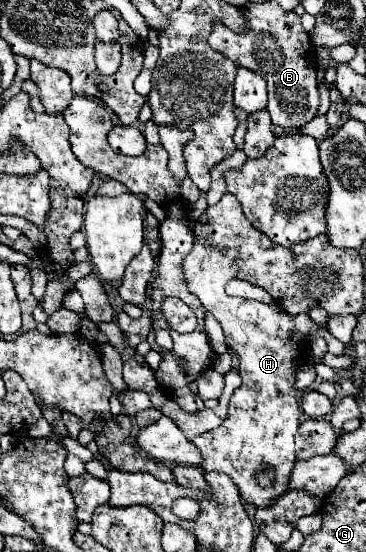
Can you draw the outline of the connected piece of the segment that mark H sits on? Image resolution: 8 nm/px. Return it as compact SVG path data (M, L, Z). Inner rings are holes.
M196 239L192 253L188 253L184 259L184 277L188 281L188 289L194 291L204 309L220 321L226 345L238 359L238 367L234 365L234 369L242 377L242 385L230 399L230 409L224 423L212 429L208 435L198 435L194 445L202 453L204 471L230 475L246 503L252 503L254 507L268 507L272 499L286 493L284 481L288 481L288 473L296 463L294 433L300 423L300 405L294 383L302 361L306 359L304 349L308 351L308 343L314 337L324 337L332 355L342 355L344 345L332 337L326 327L316 325L308 313L294 317L278 305L228 297L225 286L237 273L234 262L216 251L210 241ZM260 465L272 465L276 469L278 477L272 489L260 489L260 485L256 485L254 473L260 469Z

